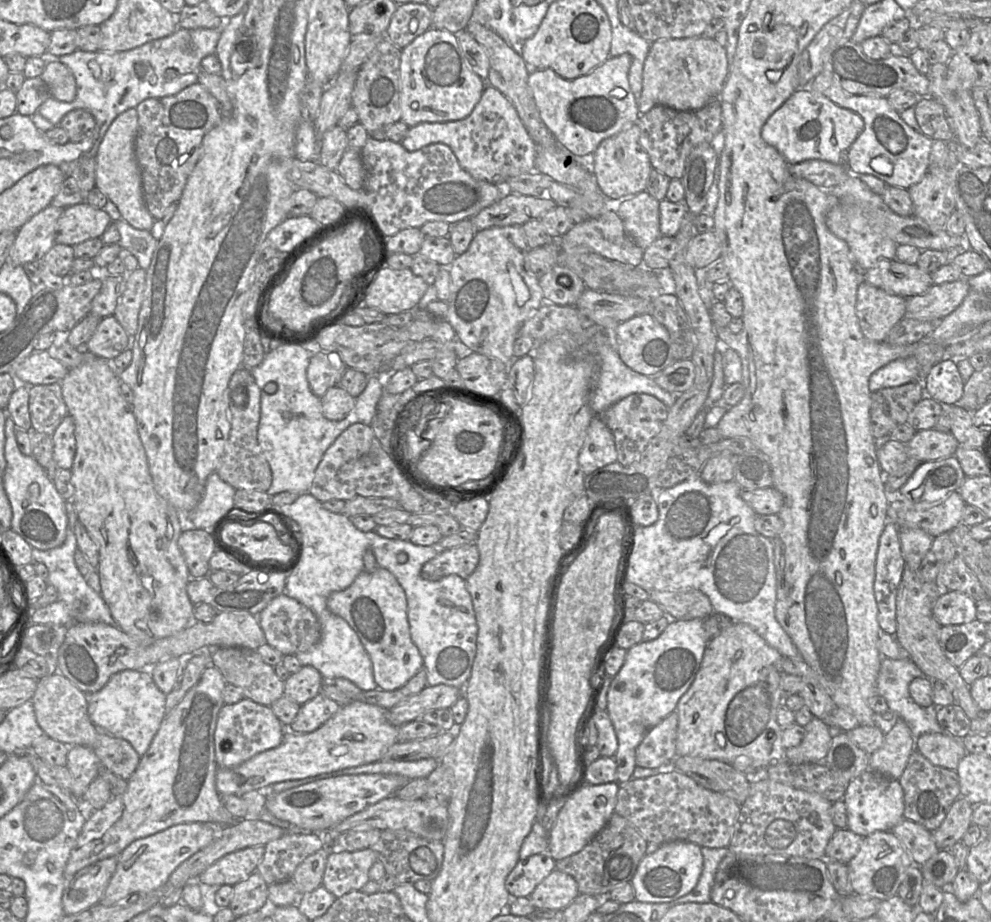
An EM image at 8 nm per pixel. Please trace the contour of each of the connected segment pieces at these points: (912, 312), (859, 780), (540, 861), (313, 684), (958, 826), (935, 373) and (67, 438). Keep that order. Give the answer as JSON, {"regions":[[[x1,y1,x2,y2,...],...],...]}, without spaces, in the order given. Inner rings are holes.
{"regions":[[[964,278,933,284,925,293,906,298,905,318,941,321,960,306,968,292,969,284]],[[870,769,849,782,843,802,847,810,847,828,864,838,878,831,891,831,904,819,904,792,899,781]],[[547,852,519,859,505,880,505,887,512,898,529,897,554,869,556,860]],[[302,666,285,681,284,696,303,705,316,697,325,683,325,679,316,668]],[[963,797,955,800,940,827,931,832,939,850,945,850,961,841,972,825,973,809,974,806]],[[944,359,936,363,927,375,923,378,923,388,925,395,938,401,941,404,957,404,963,396,965,381,960,375,957,360]],[[68,414,59,424,53,435,53,459,62,469,71,470,75,453,75,423]]]}

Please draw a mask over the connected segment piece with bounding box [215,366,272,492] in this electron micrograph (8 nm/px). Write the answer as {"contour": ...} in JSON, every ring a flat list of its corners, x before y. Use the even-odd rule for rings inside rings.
{"contour":[[242,366,235,371,228,384,228,420,231,424,224,455,216,469,219,477,235,490,266,492,272,483,272,471,258,443,261,390,249,370]]}

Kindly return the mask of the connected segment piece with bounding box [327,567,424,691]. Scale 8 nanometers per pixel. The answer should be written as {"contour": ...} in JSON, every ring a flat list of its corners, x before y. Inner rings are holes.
{"contour":[[378,567,372,573,361,572,348,588,328,597,327,607,347,621,358,635,372,661,379,689,398,690,424,668,423,657,411,638,405,591,387,569]]}

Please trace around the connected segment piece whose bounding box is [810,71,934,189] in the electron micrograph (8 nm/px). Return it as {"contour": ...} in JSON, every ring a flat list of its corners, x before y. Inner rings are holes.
{"contour":[[821,71,810,83,810,89,821,93,838,106,858,113,864,120,864,129,849,148,847,168,850,175,869,174,888,186,910,188,928,172,929,156,934,140,915,131,892,108,887,97,854,95,842,88,829,72]]}

